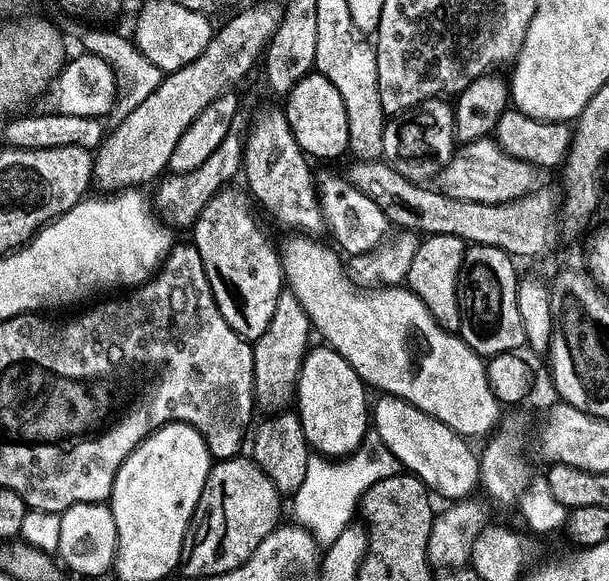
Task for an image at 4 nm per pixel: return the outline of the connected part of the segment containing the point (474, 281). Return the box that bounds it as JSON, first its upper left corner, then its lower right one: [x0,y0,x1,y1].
[458,245,528,358]

